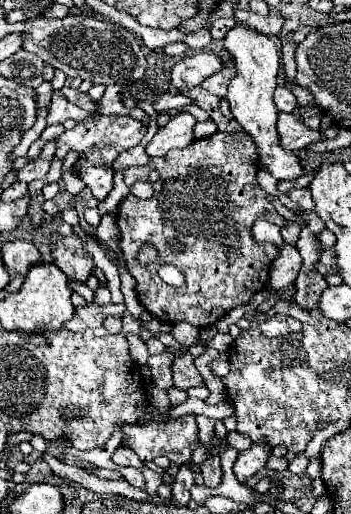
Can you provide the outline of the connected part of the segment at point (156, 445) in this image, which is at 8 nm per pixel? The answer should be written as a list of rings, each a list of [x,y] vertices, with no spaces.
[[[184,415],[182,419],[168,421],[168,423],[118,423],[124,429],[122,445],[132,449],[140,461],[152,461],[158,455],[166,455],[172,463],[186,465],[192,459],[194,449],[198,447],[198,425],[194,415]]]

